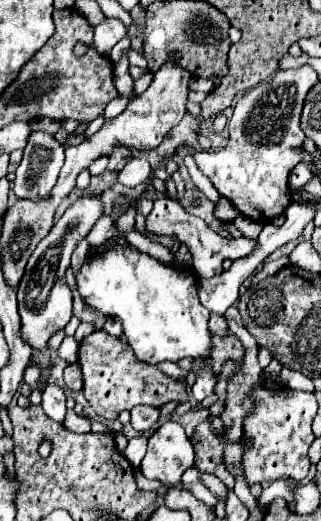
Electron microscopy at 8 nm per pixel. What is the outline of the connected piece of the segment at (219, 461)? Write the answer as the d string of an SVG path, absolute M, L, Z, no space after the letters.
M203 420L197 428L195 434L191 438L191 442L195 444L195 466L201 472L209 472L215 474L217 478L221 478L221 482L227 488L233 488L233 476L225 466L223 460L223 450L225 450L225 440L213 432L211 428L211 420Z

